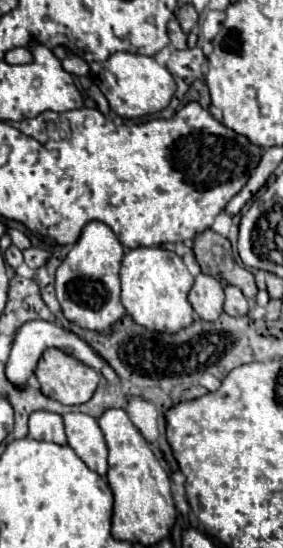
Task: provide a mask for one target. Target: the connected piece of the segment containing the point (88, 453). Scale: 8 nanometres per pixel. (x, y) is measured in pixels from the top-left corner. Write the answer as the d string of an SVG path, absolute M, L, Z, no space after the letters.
M72 412L64 414L64 426L68 436L68 446L78 454L78 458L96 474L106 476L108 448L98 422L88 414Z

